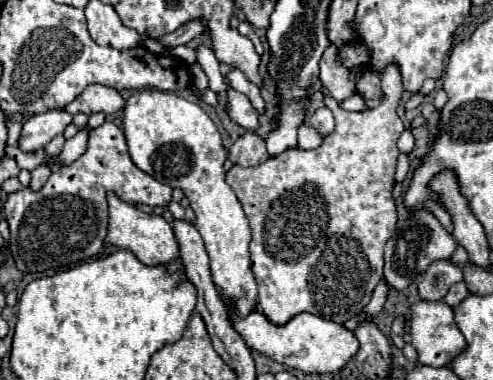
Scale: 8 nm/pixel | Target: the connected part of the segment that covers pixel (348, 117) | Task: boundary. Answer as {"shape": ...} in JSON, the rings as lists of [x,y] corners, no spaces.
{"shape":[[[386,65],[386,69],[382,69],[382,73],[380,73],[380,89],[382,89],[382,93],[384,93],[384,99],[382,99],[382,103],[376,107],[376,109],[370,109],[370,111],[362,111],[362,113],[350,113],[350,111],[344,111],[344,109],[340,109],[338,107],[338,103],[326,93],[326,89],[324,89],[324,95],[326,95],[326,105],[330,107],[330,111],[334,113],[334,119],[336,119],[336,129],[334,129],[334,133],[332,135],[328,135],[328,137],[324,137],[324,141],[322,141],[322,145],[320,147],[316,147],[316,149],[310,149],[310,151],[304,151],[304,149],[286,149],[284,153],[280,153],[278,157],[270,157],[266,163],[262,163],[262,165],[256,165],[256,167],[240,167],[240,165],[234,165],[228,173],[226,173],[226,183],[232,187],[232,191],[236,193],[236,197],[238,197],[238,201],[240,201],[240,205],[242,205],[242,209],[244,209],[244,213],[246,213],[246,217],[248,217],[248,221],[250,221],[250,229],[252,229],[252,241],[250,241],[250,267],[252,267],[252,271],[254,271],[254,277],[256,277],[256,283],[258,283],[258,309],[260,309],[260,313],[262,315],[266,315],[268,317],[268,321],[272,321],[274,325],[286,325],[292,317],[296,317],[298,313],[312,313],[312,315],[318,315],[318,317],[322,317],[322,319],[328,319],[328,321],[336,321],[336,323],[346,323],[348,319],[352,319],[352,317],[356,317],[356,315],[360,315],[362,311],[364,311],[364,307],[368,305],[368,301],[370,301],[370,297],[372,297],[372,291],[374,291],[374,287],[376,287],[376,283],[380,281],[380,277],[382,277],[382,269],[384,269],[384,245],[386,245],[386,241],[394,235],[394,231],[396,231],[396,205],[394,205],[394,199],[392,199],[392,189],[394,189],[394,171],[396,171],[396,161],[398,161],[398,155],[400,155],[400,151],[398,151],[398,147],[396,147],[396,143],[398,143],[398,137],[402,135],[402,131],[404,131],[404,123],[400,121],[400,117],[398,117],[398,113],[396,113],[396,109],[398,109],[398,103],[400,103],[400,97],[402,97],[402,93],[404,93],[404,89],[402,89],[402,75],[398,73],[398,65]]]}

